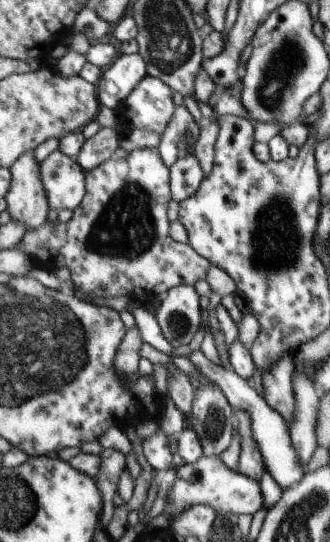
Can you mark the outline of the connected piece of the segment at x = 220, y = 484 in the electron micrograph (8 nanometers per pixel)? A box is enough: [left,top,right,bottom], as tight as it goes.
[165,455,265,520]

